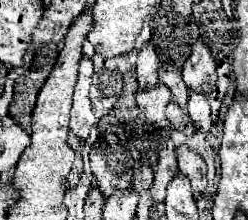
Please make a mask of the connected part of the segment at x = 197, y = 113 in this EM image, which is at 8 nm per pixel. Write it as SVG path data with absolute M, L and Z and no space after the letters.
M190 91L190 99L188 99L188 113L190 119L194 121L194 125L202 131L208 131L212 127L210 121L210 103L206 99L206 95L198 93L198 91Z

